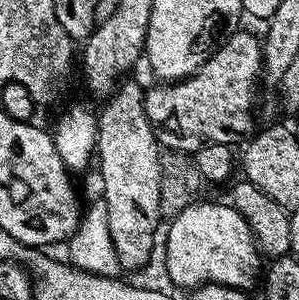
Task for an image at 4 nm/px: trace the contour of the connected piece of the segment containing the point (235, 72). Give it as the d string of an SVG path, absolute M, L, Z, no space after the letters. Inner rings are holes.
M239 31L233 33L223 45L219 45L213 55L191 77L173 83L158 83L155 84L155 89L147 88L144 93L146 114L159 146L166 151L193 154L194 150L207 143L220 143L234 147L237 146L238 140L241 142L249 138L256 129L254 88L258 85L258 77L260 81L262 76L261 40L257 36L254 38L250 33Z

